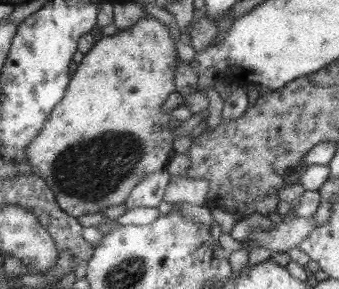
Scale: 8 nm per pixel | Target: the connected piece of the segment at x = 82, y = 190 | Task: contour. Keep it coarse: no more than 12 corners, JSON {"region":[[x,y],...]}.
{"region":[[95,42],[26,162],[72,217],[165,170],[176,44]]}

